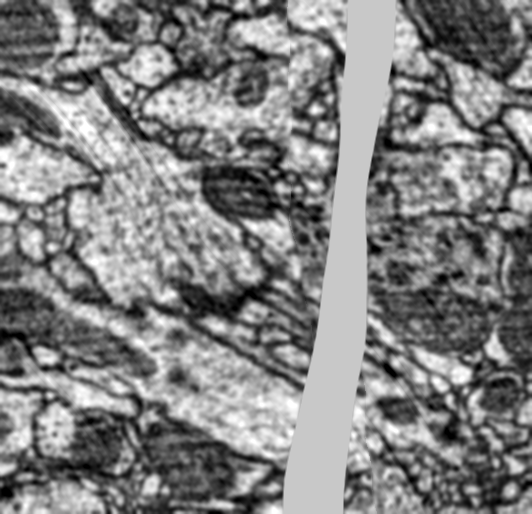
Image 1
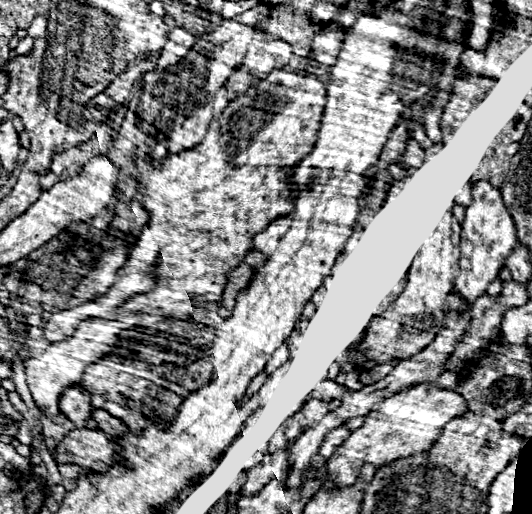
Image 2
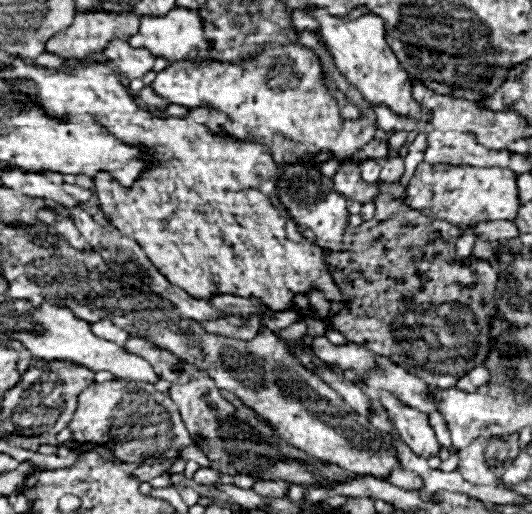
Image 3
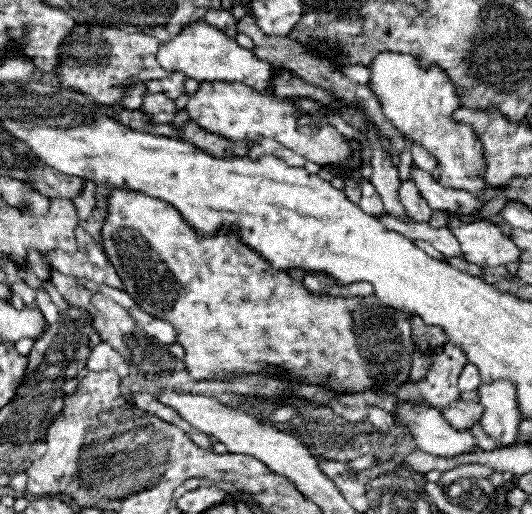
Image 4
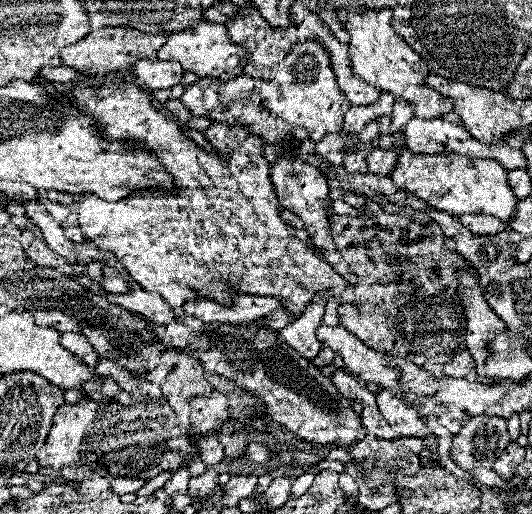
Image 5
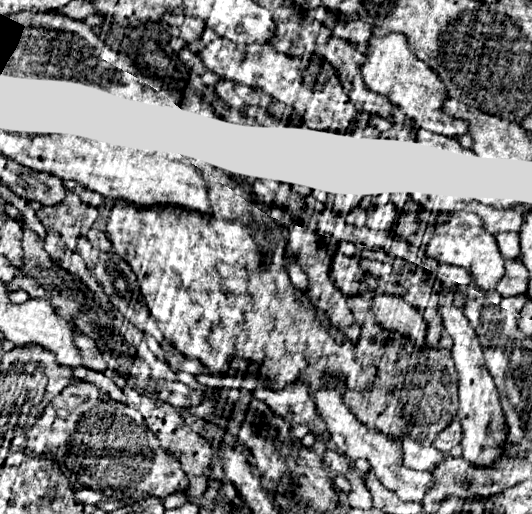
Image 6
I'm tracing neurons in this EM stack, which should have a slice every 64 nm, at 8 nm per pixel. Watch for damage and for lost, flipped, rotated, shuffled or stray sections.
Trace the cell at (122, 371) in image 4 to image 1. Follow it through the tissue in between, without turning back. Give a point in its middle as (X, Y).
(45, 356)

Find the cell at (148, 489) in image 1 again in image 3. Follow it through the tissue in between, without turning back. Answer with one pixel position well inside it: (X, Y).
(208, 477)

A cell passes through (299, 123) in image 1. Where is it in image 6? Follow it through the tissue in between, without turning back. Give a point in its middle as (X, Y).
(357, 218)

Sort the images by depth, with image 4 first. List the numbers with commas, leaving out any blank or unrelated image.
4, 2, 6, 5, 3, 1

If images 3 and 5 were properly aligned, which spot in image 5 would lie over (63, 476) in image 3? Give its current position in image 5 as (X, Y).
(37, 506)

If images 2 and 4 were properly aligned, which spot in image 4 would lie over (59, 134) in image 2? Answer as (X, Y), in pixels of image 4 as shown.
(179, 451)

